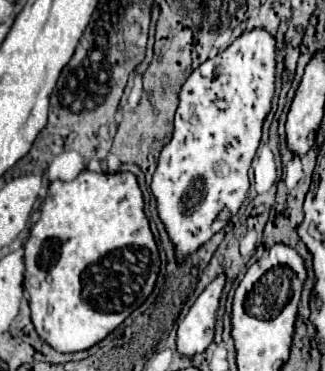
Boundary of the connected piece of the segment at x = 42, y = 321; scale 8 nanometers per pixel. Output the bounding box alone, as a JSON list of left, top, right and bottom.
[23,171,161,353]

